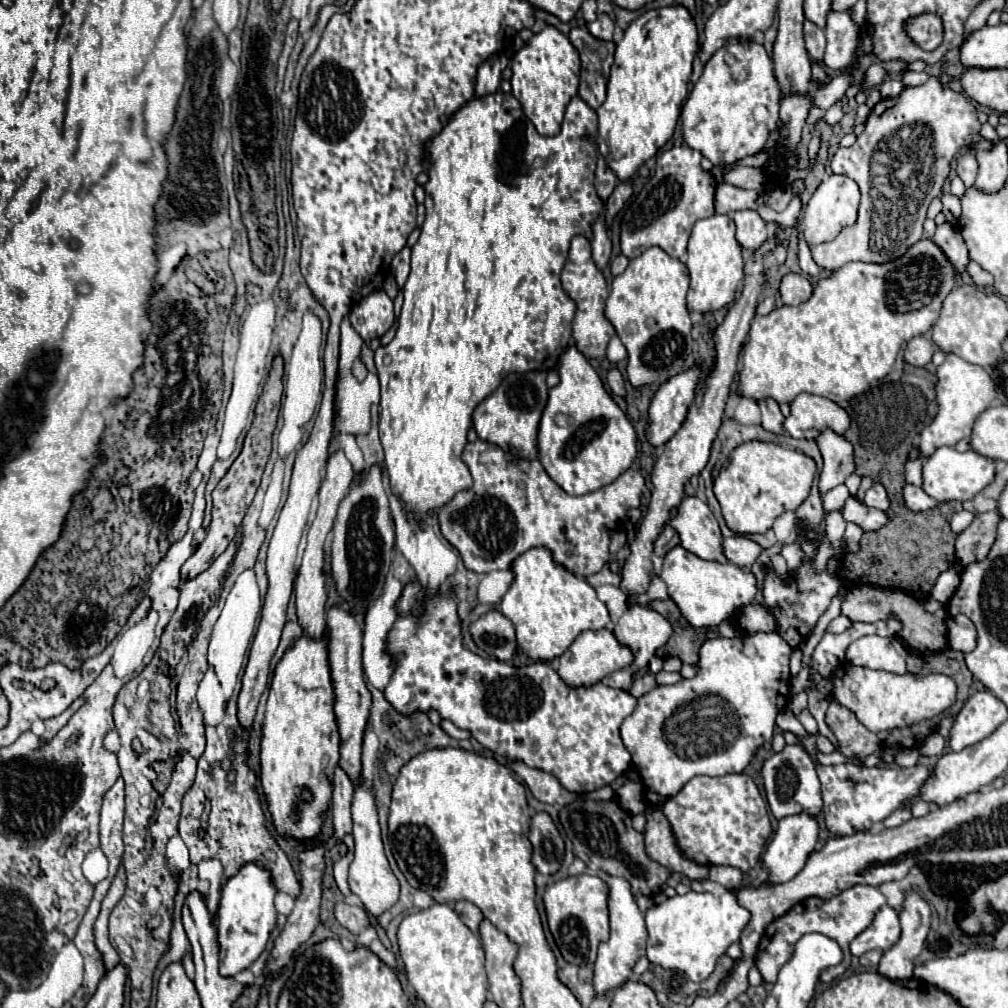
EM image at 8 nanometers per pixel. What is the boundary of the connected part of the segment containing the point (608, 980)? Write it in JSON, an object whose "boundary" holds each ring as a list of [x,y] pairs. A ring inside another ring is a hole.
{"boundary":[[[604,876],[604,880],[610,888],[610,900],[608,900],[610,938],[608,938],[608,942],[602,942],[598,946],[598,958],[596,958],[596,966],[594,966],[594,978],[592,978],[592,986],[594,986],[596,996],[608,994],[612,988],[624,984],[630,978],[636,960],[646,954],[646,940],[648,940],[644,916],[634,902],[634,896],[630,892],[630,884],[626,884],[626,880],[622,880],[622,878],[614,878],[614,876]]]}

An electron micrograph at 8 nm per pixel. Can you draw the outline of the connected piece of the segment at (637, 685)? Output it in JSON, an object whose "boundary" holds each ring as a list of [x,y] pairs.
{"boundary":[[[648,672],[648,674],[638,676],[638,678],[634,680],[634,684],[632,684],[632,688],[630,688],[630,694],[636,696],[636,698],[640,698],[640,696],[644,696],[646,692],[654,690],[656,686],[658,686],[658,684],[656,684],[656,676],[654,676],[652,672]]]}

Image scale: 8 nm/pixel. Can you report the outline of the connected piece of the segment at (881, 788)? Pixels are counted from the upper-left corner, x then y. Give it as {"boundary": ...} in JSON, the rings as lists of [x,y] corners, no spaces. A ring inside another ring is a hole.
{"boundary":[[[852,762],[836,766],[816,766],[822,782],[824,820],[832,834],[850,836],[860,830],[870,830],[874,824],[886,820],[896,808],[920,794],[924,782],[934,774],[934,766],[916,764],[912,768],[864,768]]]}

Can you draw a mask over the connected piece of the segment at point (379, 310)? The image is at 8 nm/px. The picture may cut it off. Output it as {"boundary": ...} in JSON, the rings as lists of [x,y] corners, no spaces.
{"boundary":[[[384,290],[372,292],[350,312],[350,324],[362,338],[384,336],[394,324],[392,300]]]}

